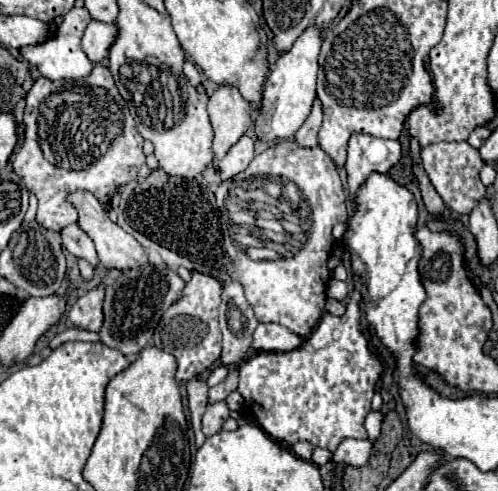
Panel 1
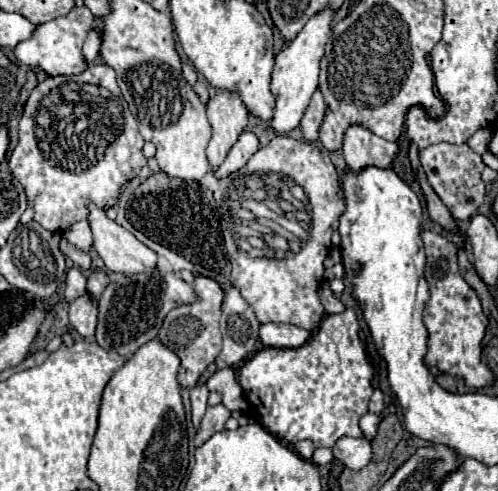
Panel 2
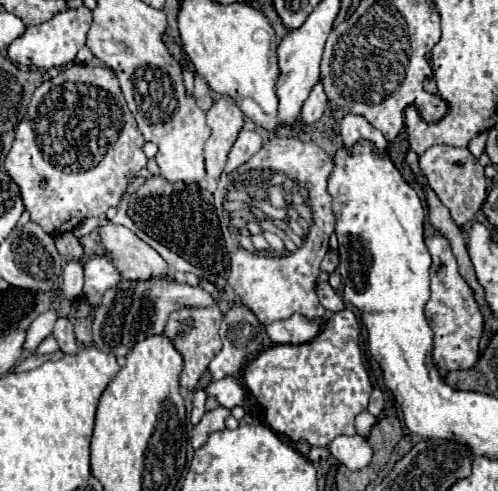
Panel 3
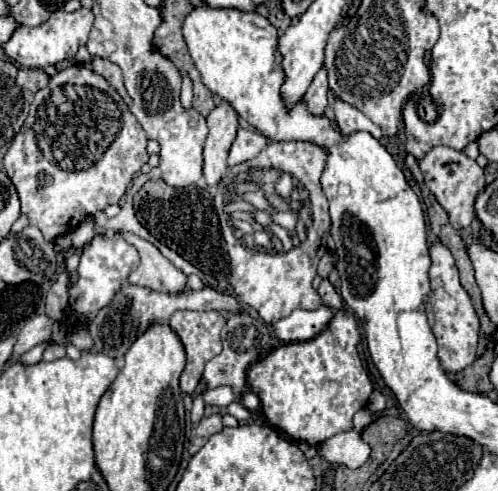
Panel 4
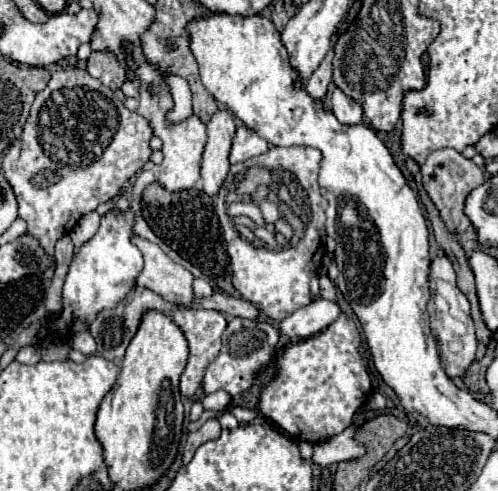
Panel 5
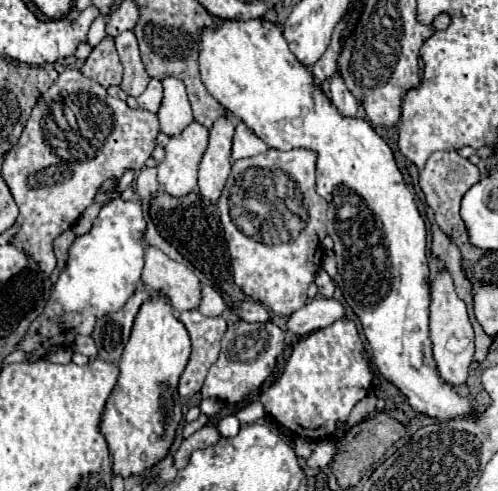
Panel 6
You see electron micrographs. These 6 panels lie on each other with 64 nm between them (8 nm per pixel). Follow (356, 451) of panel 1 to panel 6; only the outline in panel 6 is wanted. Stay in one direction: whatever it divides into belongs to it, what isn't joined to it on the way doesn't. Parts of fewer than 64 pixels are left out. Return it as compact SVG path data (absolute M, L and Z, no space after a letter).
M336 440L318 442L318 446L316 446L316 450L312 452L312 456L308 458L306 466L308 466L308 468L316 468L316 466L318 466L318 468L324 468L324 466L328 466L328 464L334 460L336 452L338 452Z

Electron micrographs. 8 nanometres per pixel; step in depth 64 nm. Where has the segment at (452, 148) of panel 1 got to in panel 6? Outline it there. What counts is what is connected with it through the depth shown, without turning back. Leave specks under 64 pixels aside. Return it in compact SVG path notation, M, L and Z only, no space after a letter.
M456 150L434 152L428 158L426 166L420 170L420 186L422 186L422 192L426 194L426 202L428 202L428 206L434 208L438 226L450 238L456 238L466 232L464 220L460 216L460 200L462 200L464 192L468 192L468 188L472 188L478 182L480 182L480 170L474 164L470 164L470 160L462 158Z

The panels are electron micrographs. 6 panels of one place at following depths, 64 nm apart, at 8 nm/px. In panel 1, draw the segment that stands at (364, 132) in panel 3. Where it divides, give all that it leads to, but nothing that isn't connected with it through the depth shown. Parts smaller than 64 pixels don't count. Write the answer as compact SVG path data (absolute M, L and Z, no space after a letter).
M356 134L348 144L348 200L356 208L356 192L364 186L364 180L372 172L386 174L402 158L402 146L398 140L384 140L366 134Z

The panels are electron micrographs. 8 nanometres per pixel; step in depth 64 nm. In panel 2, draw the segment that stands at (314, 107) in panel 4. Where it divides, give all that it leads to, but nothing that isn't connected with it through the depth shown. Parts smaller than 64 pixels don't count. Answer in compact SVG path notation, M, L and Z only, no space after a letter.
M316 90L312 100L310 100L310 106L300 122L300 132L302 132L302 138L306 142L314 142L318 140L318 128L322 124L322 118L324 118L324 110L326 110L326 104L324 104L324 98L322 94Z

